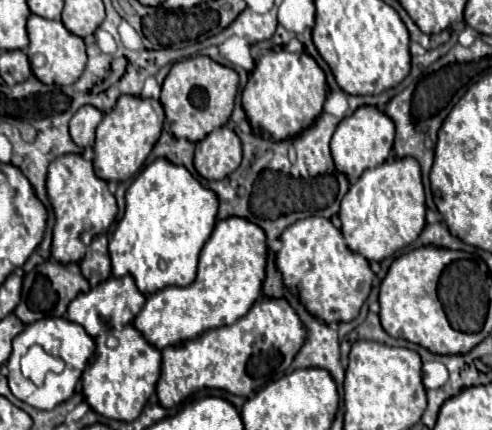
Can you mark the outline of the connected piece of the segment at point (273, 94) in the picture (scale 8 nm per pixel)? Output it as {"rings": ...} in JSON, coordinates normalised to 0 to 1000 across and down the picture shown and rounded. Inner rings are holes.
{"rings":[[[549,116],[533,126],[492,209],[492,251],[516,298],[561,326],[585,326],[618,302],[622,284],[638,284],[654,265],[659,242],[659,167],[622,126],[589,126],[581,116]]]}

